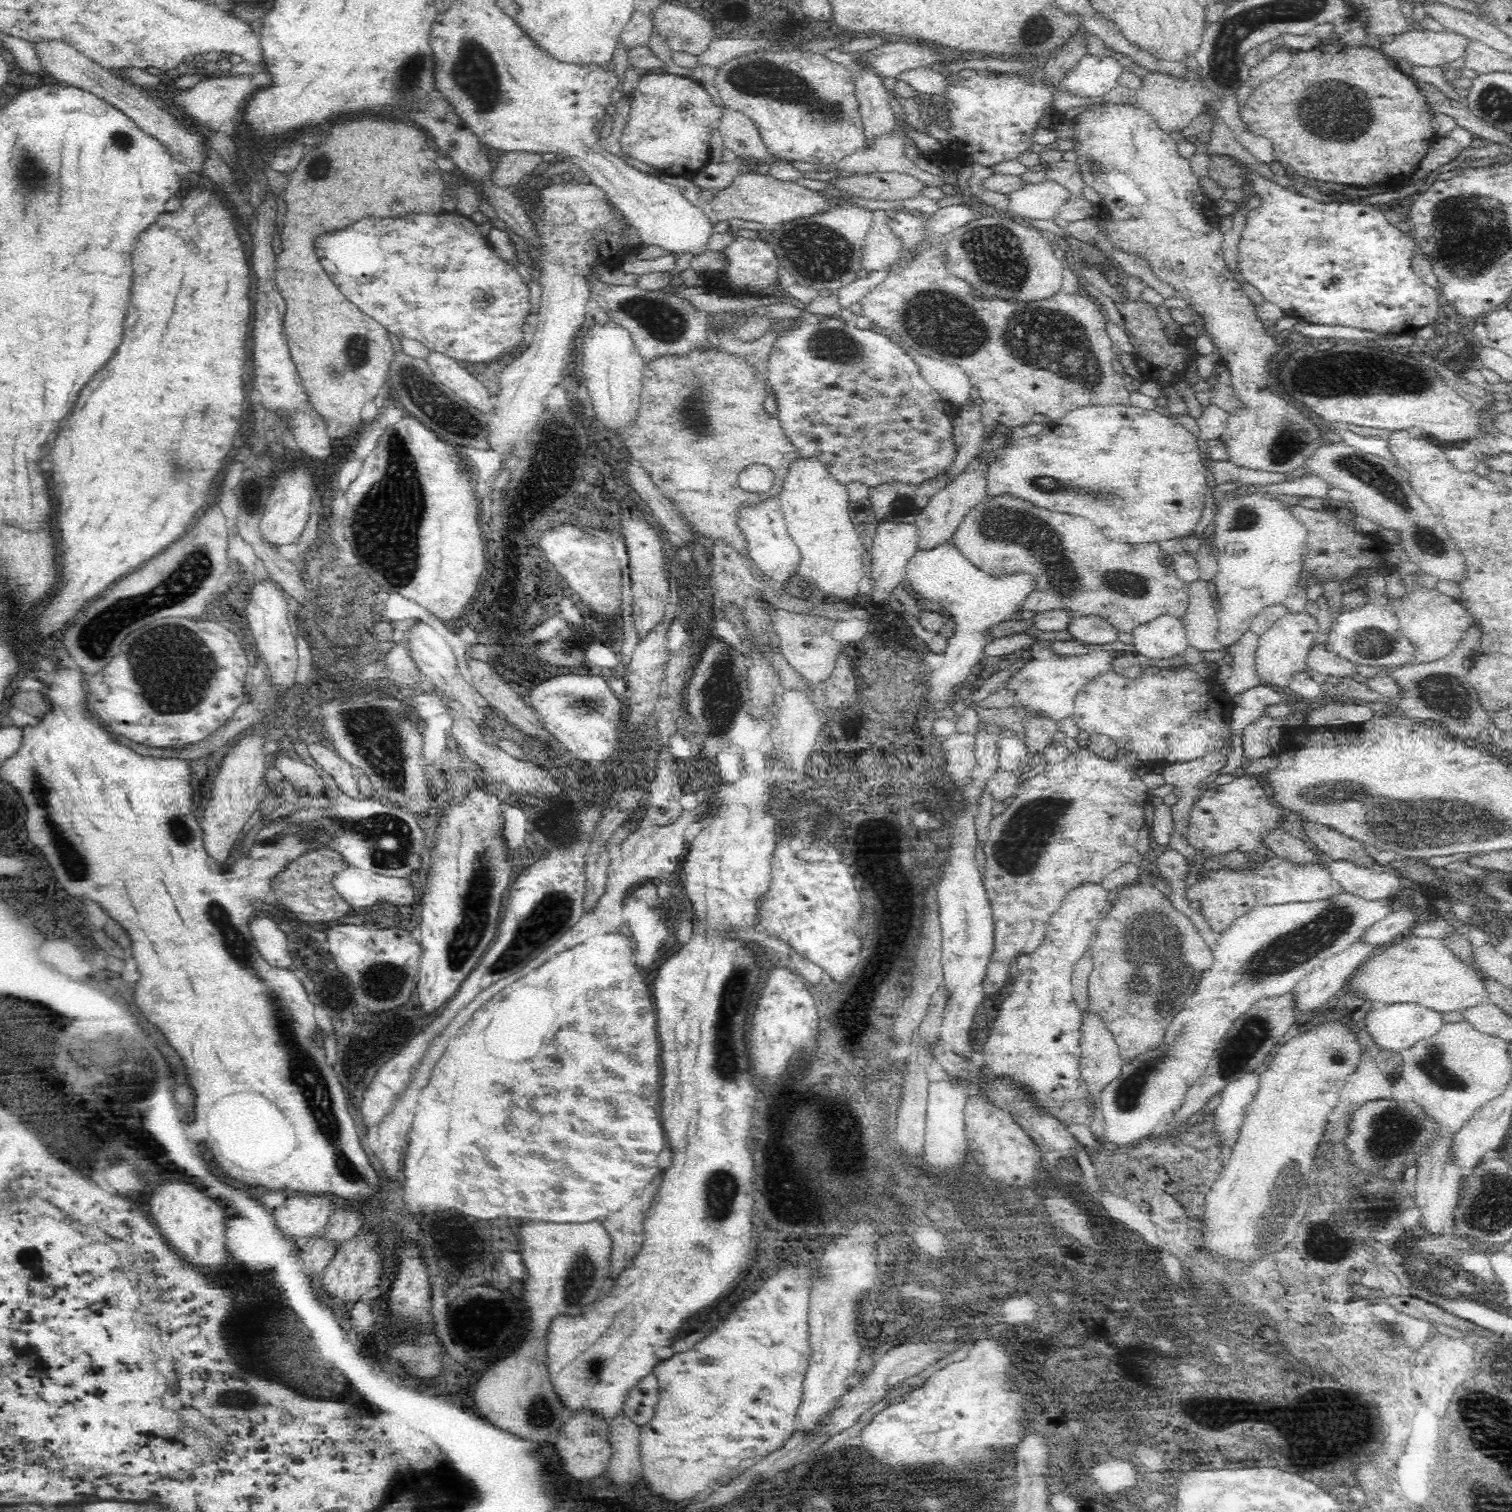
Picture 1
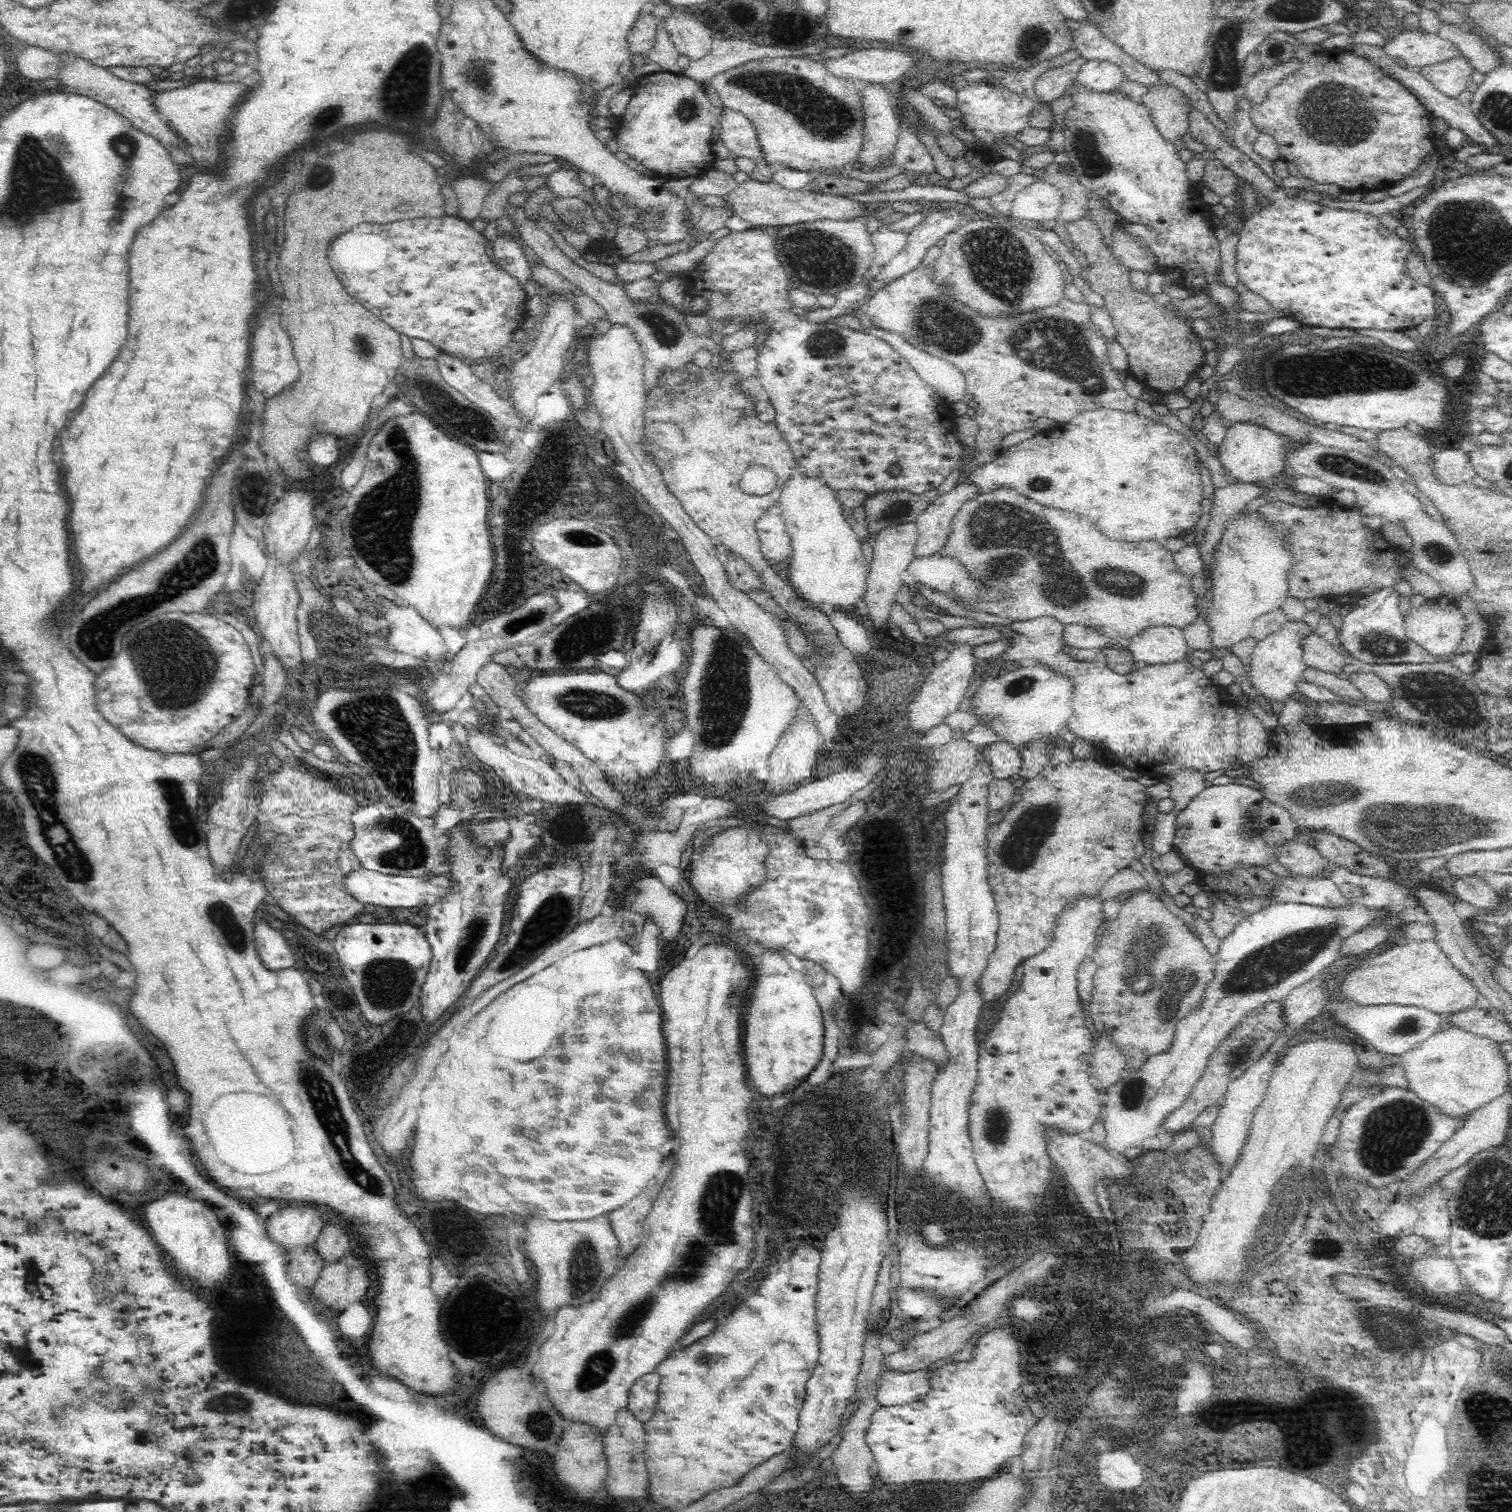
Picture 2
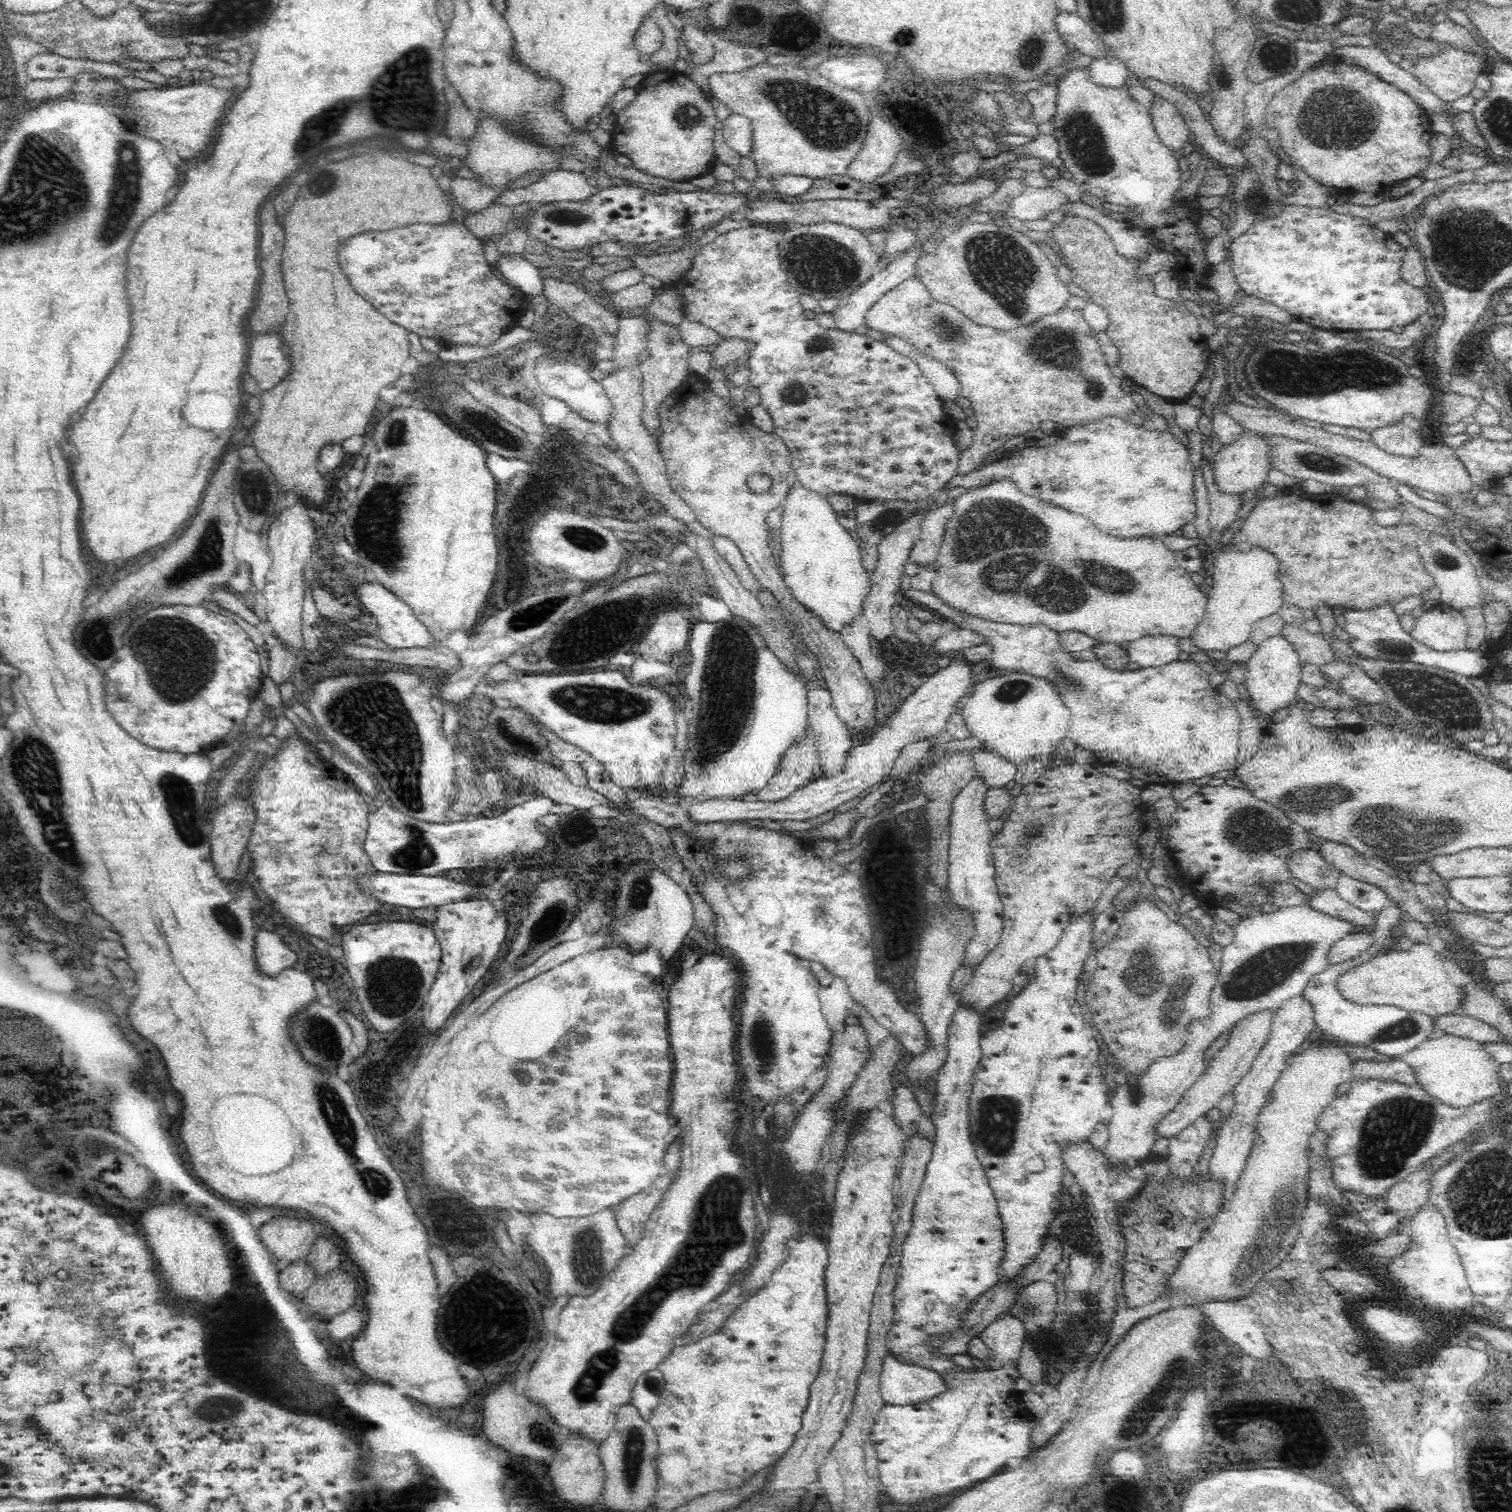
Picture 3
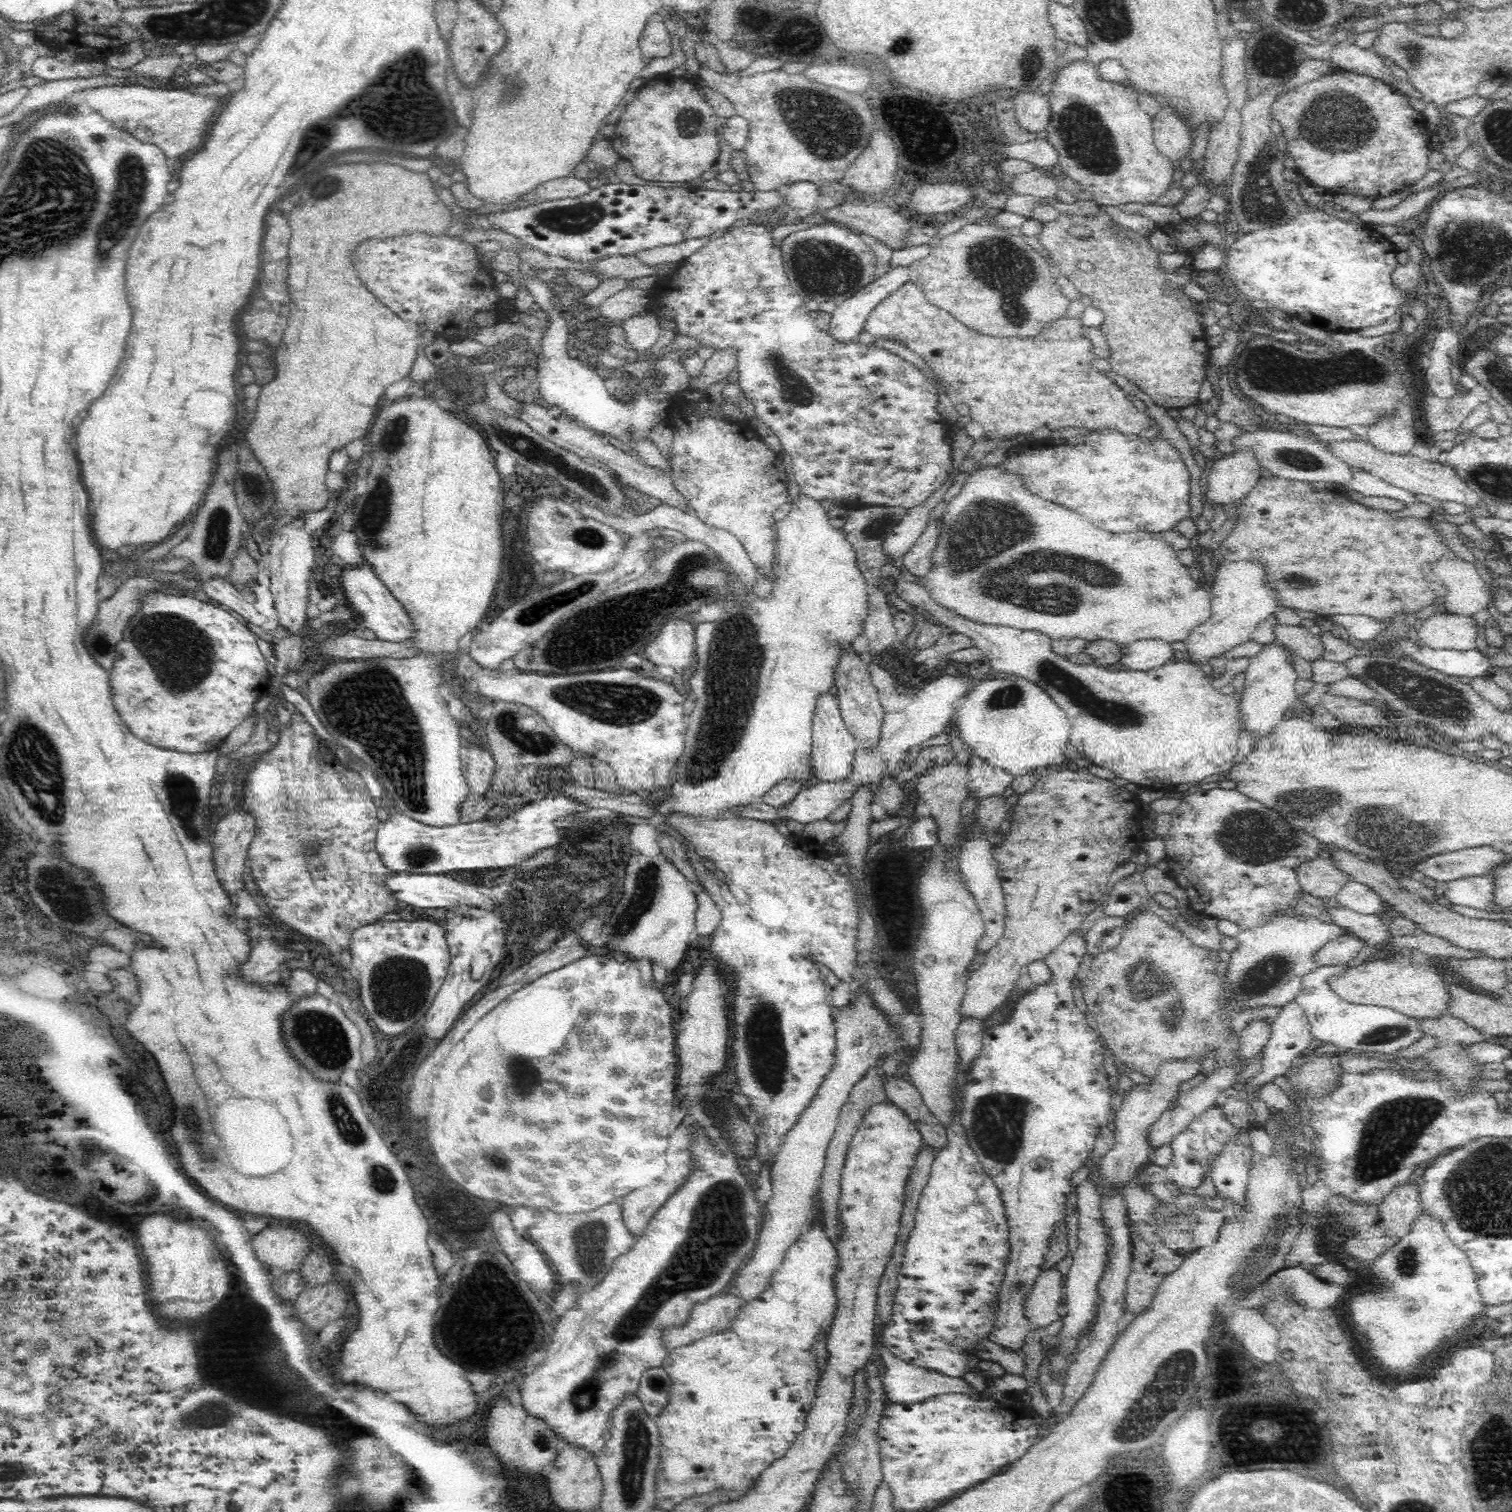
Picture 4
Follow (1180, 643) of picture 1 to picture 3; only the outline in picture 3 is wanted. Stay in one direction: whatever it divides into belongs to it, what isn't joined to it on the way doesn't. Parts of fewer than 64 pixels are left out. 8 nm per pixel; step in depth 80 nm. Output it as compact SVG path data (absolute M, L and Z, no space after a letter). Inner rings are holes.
M1146 635L1125 644L1130 662L1140 668L1158 667L1177 661L1180 656L1180 637L1176 635Z

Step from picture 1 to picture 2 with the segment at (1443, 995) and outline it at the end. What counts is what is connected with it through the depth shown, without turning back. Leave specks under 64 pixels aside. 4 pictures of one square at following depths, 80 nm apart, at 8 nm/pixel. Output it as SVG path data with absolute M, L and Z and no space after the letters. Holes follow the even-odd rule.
M1409 940L1404 946L1370 956L1343 977L1338 989L1353 1004L1420 1006L1439 1015L1460 1012L1480 1001L1476 986L1452 964L1435 940Z

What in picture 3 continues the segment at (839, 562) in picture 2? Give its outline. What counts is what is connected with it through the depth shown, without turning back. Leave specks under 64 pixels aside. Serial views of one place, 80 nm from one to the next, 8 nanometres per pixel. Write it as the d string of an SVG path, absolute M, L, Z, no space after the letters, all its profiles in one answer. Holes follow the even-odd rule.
M796 482L790 487L781 505L784 514L782 530L778 534L779 550L777 554L780 556L784 581L792 589L796 600L824 619L828 627L839 632L842 625L854 622L856 616L862 612L862 603L871 587L869 572L863 566L858 542L838 521L837 511L832 508L827 497L821 496L816 490L809 490L800 482Z

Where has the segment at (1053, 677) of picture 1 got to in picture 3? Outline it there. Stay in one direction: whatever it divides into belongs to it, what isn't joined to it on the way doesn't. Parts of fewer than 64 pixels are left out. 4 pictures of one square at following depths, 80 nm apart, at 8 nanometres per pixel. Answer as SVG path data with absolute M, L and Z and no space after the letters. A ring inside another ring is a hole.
M1024 671L1005 672L1004 676L976 684L976 690L966 696L959 711L968 723L970 736L982 742L980 750L998 751L1016 766L1034 755L1052 756L1072 724L1060 689L1046 677Z

